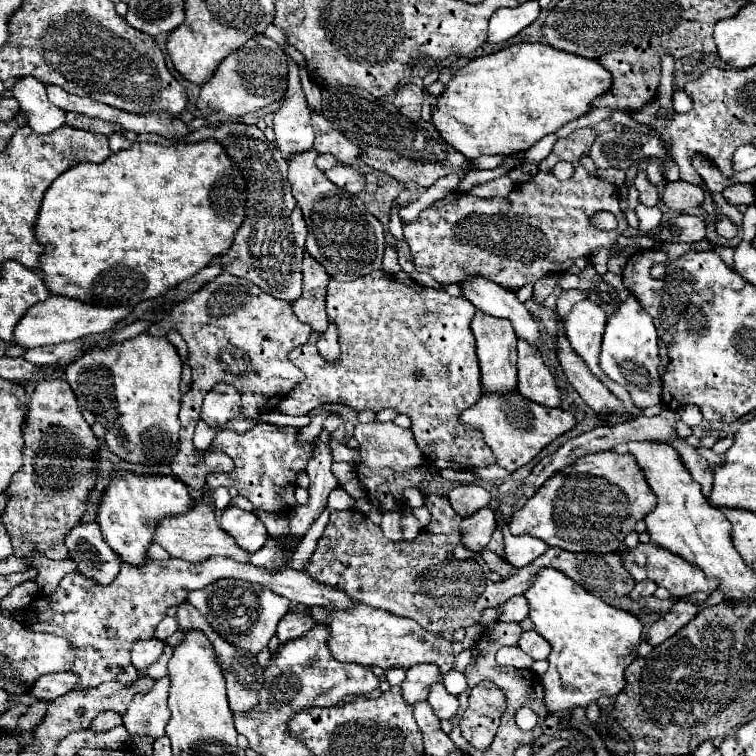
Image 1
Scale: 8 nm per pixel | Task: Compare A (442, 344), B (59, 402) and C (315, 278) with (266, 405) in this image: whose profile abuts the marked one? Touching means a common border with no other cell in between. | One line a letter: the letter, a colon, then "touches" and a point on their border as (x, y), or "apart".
A: touches (297, 368)
B: apart
C: touches (300, 319)

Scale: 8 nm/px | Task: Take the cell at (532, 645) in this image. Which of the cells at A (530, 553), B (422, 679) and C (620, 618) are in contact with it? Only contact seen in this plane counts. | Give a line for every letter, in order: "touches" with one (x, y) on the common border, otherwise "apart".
A: apart
B: apart
C: touches (546, 641)

